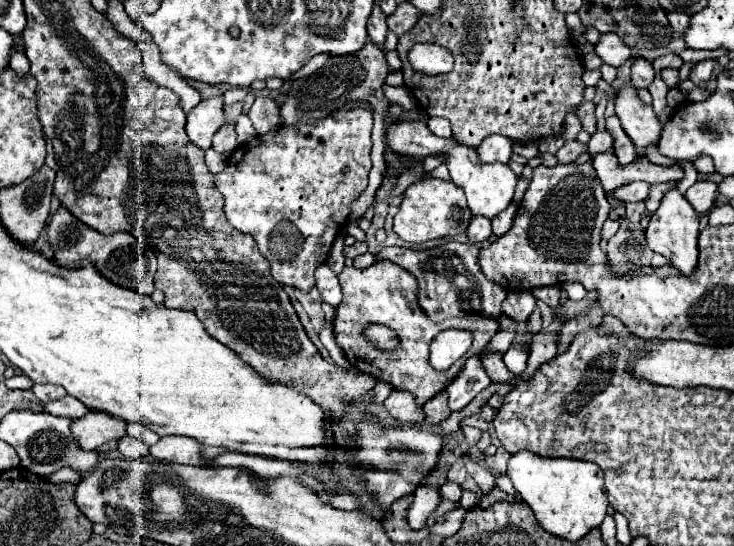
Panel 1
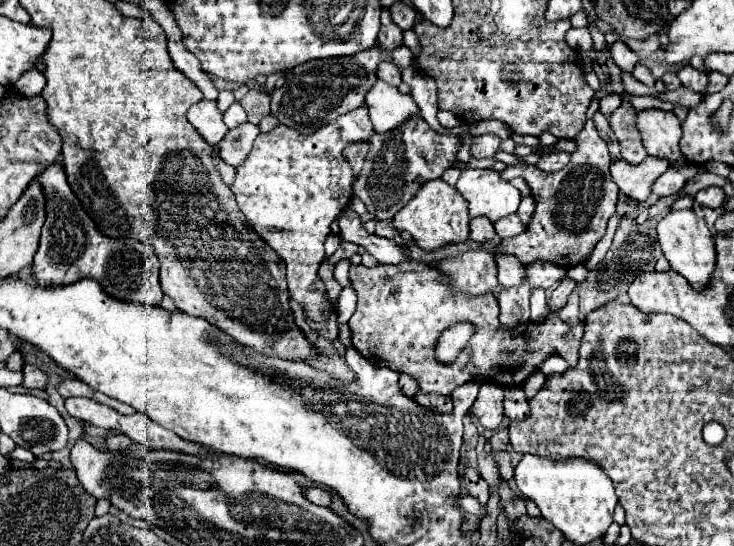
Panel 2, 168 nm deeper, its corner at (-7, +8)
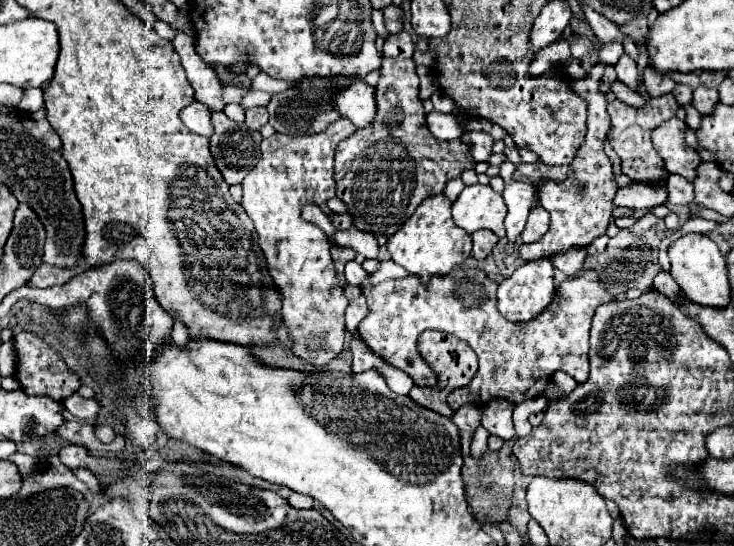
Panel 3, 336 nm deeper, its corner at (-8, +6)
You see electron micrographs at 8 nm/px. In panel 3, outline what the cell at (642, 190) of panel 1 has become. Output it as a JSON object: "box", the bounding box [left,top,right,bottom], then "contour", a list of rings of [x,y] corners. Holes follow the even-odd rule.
{"box":[666,174,694,204],"contour":[[[670,174],[666,180],[668,202],[672,204],[692,204],[694,202],[694,184],[678,174]]]}

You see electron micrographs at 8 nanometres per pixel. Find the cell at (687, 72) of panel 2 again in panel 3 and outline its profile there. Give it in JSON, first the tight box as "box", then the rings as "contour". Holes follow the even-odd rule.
{"box":[692,86,718,114],"contour":[[[698,86],[694,90],[694,98],[692,104],[696,106],[696,110],[700,114],[708,114],[708,110],[712,110],[712,106],[718,102],[718,92],[714,88],[706,88],[706,86]]]}

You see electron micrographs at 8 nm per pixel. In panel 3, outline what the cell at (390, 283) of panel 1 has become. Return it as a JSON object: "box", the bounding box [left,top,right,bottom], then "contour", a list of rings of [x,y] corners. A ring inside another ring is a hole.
{"box":[358,270,612,410],"contour":[[[466,270],[464,278],[460,278],[460,272],[450,272],[446,276],[430,276],[428,284],[424,286],[422,278],[416,274],[408,274],[400,278],[400,290],[392,290],[388,284],[370,284],[370,276],[362,282],[362,292],[368,302],[368,314],[360,322],[358,332],[364,344],[380,356],[384,362],[388,362],[394,368],[400,368],[402,372],[410,374],[416,386],[426,386],[426,388],[436,388],[438,386],[438,376],[436,372],[428,366],[424,356],[418,352],[418,336],[424,330],[440,330],[444,334],[452,334],[460,340],[464,340],[478,356],[480,368],[476,376],[470,380],[468,386],[456,388],[456,402],[450,402],[452,410],[458,410],[464,404],[476,404],[476,406],[486,406],[492,398],[508,398],[508,402],[518,404],[526,398],[540,396],[544,392],[544,386],[548,384],[550,376],[554,370],[562,370],[570,374],[576,382],[586,382],[588,380],[588,330],[590,330],[590,320],[594,310],[610,302],[612,296],[600,286],[596,272],[586,270],[584,274],[566,280],[560,286],[560,292],[554,296],[550,306],[536,318],[528,322],[508,322],[500,312],[496,310],[496,288],[498,284],[490,280],[482,270]]]}

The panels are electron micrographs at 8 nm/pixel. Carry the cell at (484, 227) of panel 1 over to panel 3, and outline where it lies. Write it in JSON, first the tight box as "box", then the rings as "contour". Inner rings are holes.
{"box":[472,230,498,258],"contour":[[[476,230],[472,234],[472,240],[474,240],[474,248],[472,248],[474,258],[486,258],[498,242],[498,238],[496,238],[496,234],[492,234],[492,230]]]}

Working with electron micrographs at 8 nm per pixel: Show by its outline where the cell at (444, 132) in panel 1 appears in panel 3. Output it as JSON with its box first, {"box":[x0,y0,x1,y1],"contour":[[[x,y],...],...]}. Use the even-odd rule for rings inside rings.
{"box":[426,112,464,140],"contour":[[[430,112],[426,116],[426,124],[430,132],[440,138],[440,140],[452,140],[452,138],[462,138],[464,130],[460,126],[460,120],[456,114],[440,114],[440,112]]]}

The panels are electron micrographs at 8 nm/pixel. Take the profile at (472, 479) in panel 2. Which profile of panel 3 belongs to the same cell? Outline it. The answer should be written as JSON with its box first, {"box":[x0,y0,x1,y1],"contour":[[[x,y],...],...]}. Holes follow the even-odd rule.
{"box":[470,426,488,460],"contour":[[[480,426],[476,432],[474,432],[474,438],[472,438],[472,446],[470,446],[470,450],[472,450],[472,456],[474,456],[474,460],[482,460],[482,456],[486,454],[486,450],[488,450],[488,444],[486,444],[486,440],[488,440],[488,432]]]}

